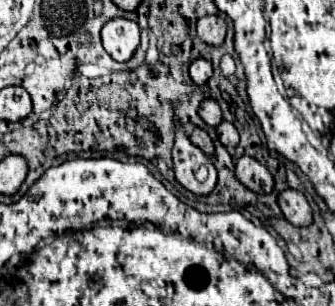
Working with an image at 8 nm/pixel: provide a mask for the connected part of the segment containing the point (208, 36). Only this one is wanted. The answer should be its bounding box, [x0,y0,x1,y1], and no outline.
[197,16,227,46]

